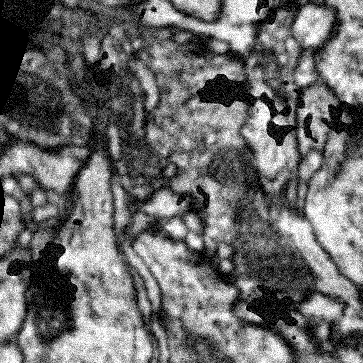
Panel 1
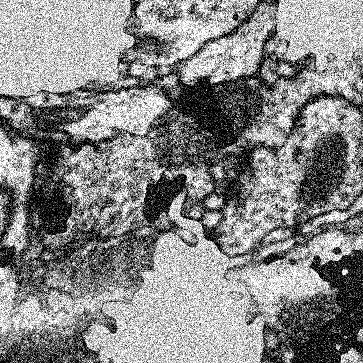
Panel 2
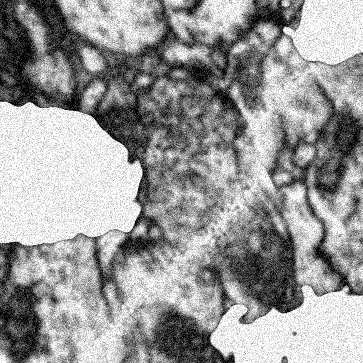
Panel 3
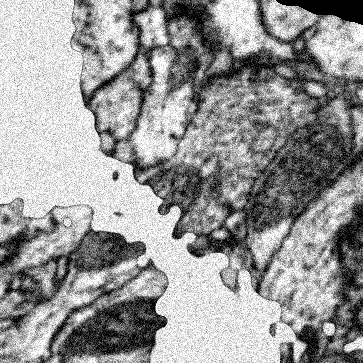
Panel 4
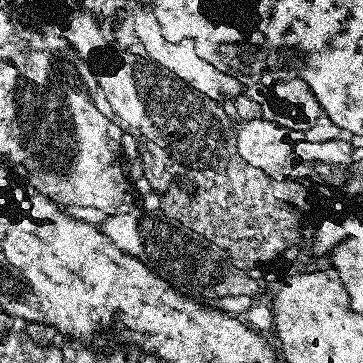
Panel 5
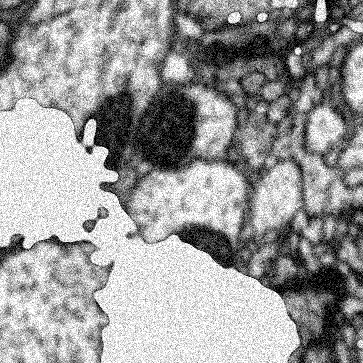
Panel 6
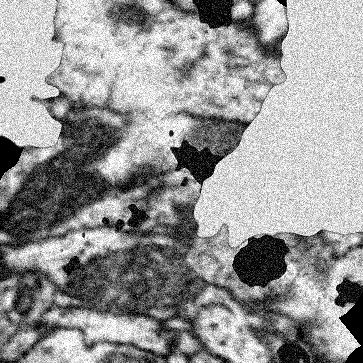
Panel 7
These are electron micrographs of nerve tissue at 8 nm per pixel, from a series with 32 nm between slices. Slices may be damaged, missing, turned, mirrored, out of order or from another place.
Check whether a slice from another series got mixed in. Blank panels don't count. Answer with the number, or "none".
6

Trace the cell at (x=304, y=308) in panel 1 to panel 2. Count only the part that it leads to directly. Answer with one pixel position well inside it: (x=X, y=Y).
(x=267, y=69)

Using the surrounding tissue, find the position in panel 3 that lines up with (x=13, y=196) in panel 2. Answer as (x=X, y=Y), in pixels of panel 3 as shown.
(x=190, y=21)

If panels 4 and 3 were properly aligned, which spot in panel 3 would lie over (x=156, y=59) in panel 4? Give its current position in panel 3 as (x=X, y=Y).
(x=281, y=70)

